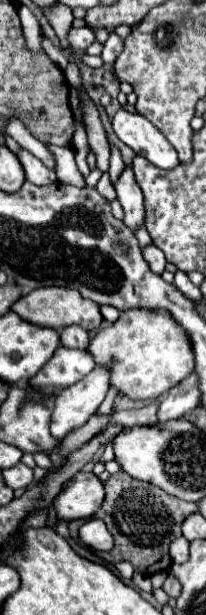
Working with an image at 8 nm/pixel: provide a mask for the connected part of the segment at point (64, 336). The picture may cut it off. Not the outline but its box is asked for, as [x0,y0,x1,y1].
[61,326,89,348]

